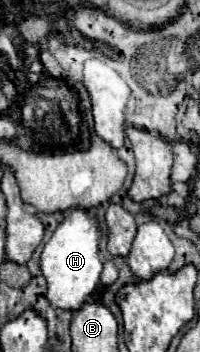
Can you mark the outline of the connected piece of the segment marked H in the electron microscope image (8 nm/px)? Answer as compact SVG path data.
M74 209L64 213L64 221L56 227L40 255L40 271L46 279L46 299L54 309L76 311L82 307L84 299L96 289L102 273L98 241L98 221L90 211Z

